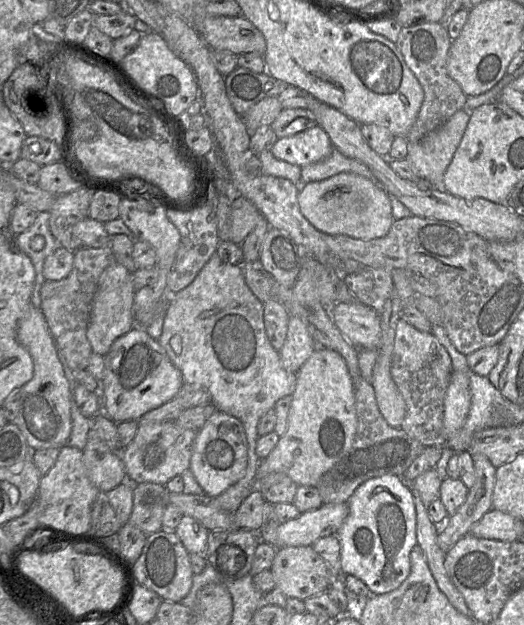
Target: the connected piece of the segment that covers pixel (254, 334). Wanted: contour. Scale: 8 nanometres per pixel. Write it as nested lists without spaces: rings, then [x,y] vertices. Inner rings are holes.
[[[215,252],[190,285],[167,298],[162,334],[158,342],[181,372],[185,384],[198,385],[207,389],[211,395],[211,403],[217,410],[236,417],[244,426],[247,438],[245,474],[223,493],[212,497],[216,506],[234,513],[250,492],[257,489],[255,475],[261,460],[256,454],[259,438],[258,422],[268,410],[274,409],[279,399],[293,394],[297,374],[284,368],[279,351],[271,345],[264,324],[264,303],[246,284],[242,266],[224,263]]]

